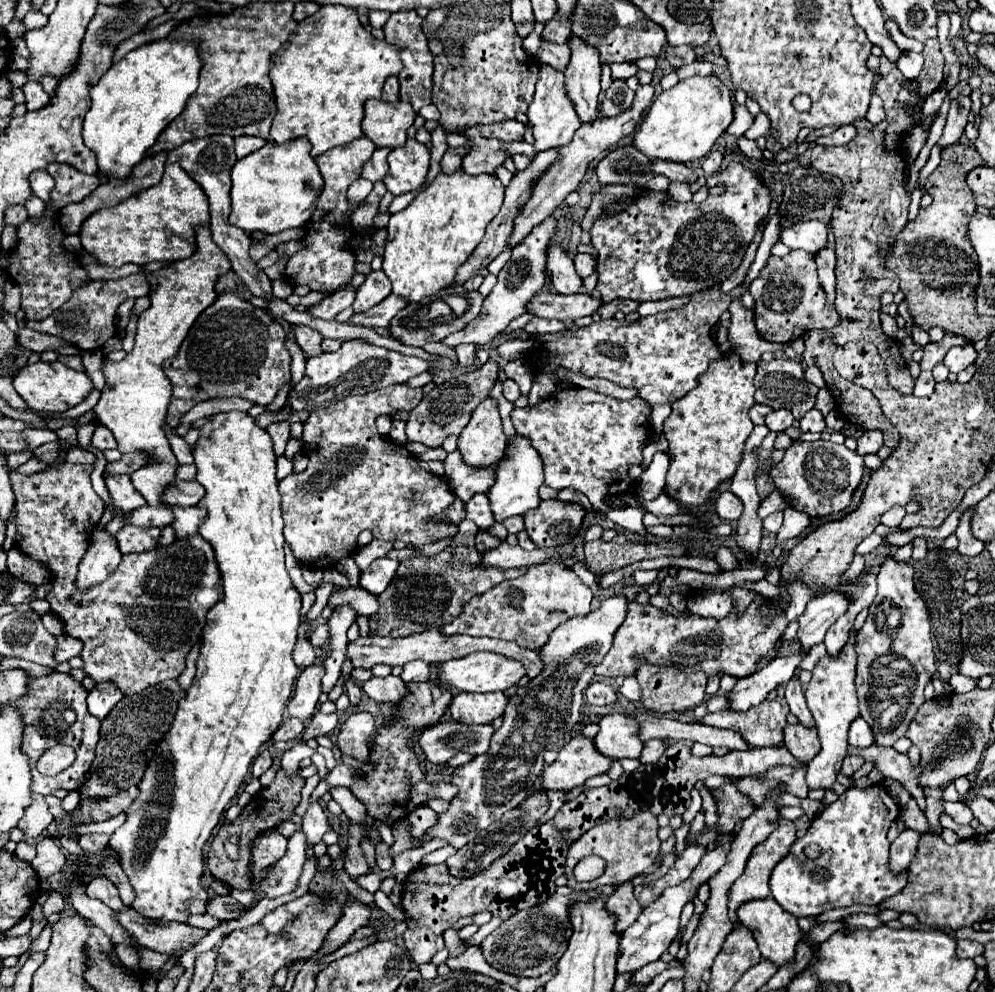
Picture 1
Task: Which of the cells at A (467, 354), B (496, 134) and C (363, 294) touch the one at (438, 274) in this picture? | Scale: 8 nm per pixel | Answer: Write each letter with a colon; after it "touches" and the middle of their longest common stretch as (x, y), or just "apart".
A: apart
B: touches (476, 174)
C: touches (388, 279)

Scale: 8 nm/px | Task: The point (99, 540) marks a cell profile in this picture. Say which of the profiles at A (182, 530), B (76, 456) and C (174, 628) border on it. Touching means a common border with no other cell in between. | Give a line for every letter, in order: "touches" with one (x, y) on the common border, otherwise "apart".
A: apart
B: apart
C: touches (98, 582)

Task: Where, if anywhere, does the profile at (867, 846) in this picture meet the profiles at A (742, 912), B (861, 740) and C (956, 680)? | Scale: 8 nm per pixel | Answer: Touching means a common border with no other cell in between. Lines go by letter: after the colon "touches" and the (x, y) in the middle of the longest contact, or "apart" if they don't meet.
A: touches (783, 908)
B: apart
C: apart

